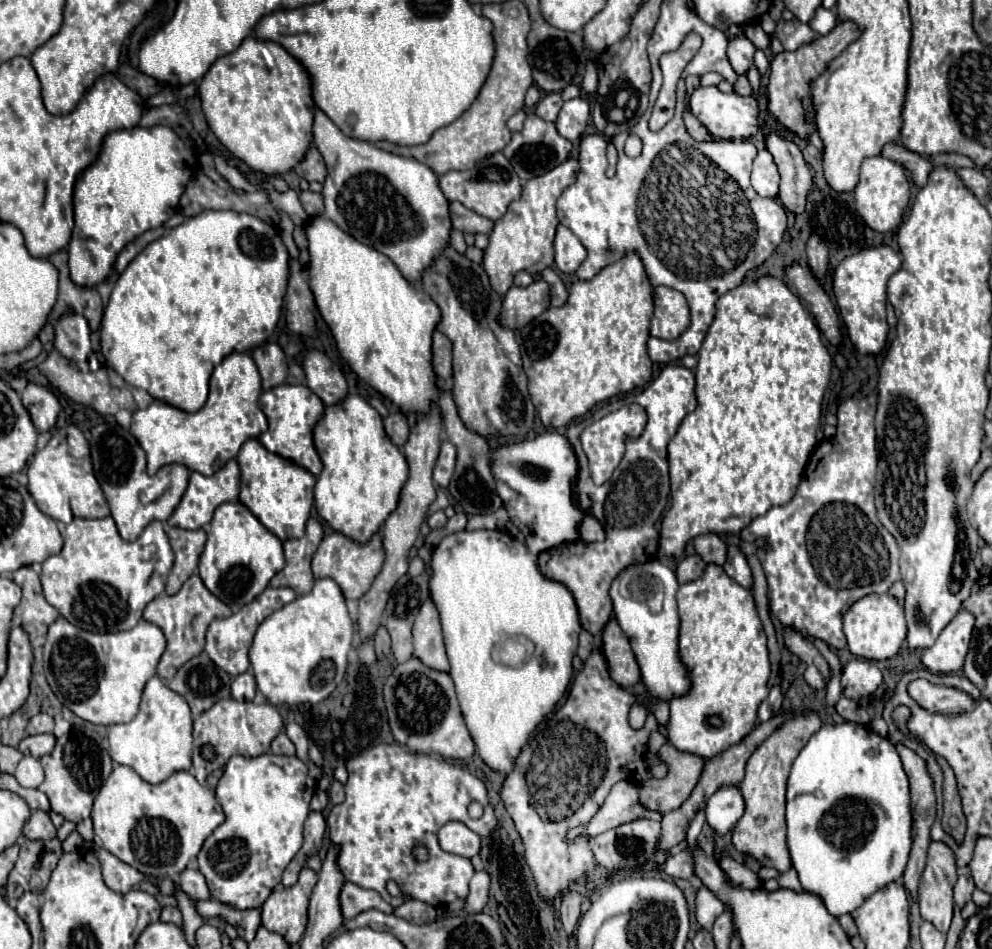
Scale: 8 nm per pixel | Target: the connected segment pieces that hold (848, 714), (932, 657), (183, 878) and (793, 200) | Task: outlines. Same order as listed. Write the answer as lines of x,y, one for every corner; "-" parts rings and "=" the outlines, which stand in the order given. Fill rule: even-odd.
846,696
840,698
840,702
836,704
836,710
846,718
846,720
852,720
852,722
858,722
864,726
868,726
871,722
868,712
864,708
858,708
858,704
=
960,610
952,622
940,632
934,646
922,652
920,662
934,674
956,674
964,666
970,636
974,628
974,616
=
186,868
180,874
180,886
192,900
208,900
210,898
206,878
196,868
=
776,132
768,134
766,148
774,156
774,162
780,170
778,198
782,206
794,214
804,212
806,196
812,188
812,174
802,158
802,152
794,142
780,138

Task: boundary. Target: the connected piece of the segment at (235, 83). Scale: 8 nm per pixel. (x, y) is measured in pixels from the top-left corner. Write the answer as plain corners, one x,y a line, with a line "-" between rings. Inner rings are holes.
248,36
236,52
218,58
210,66
210,72
206,72
198,86
198,94
202,100
206,122
214,136
238,160
242,160
256,172
268,176
286,174
304,160
308,148
312,146
312,124
316,110
312,98
312,78
306,68
276,42
258,42
254,36

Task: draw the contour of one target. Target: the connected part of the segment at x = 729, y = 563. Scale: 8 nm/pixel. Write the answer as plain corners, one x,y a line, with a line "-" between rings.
730,546
730,548
728,548
728,560
726,560
726,564
724,564
724,572
726,572
732,580
736,580
740,586
752,590
752,586
754,586
752,570
750,570
750,566
748,566
748,562
746,562
746,556
744,556
736,546

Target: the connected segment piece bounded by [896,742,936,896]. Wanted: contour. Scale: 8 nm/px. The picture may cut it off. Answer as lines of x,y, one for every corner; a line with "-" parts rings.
896,744
896,750
900,754
900,760
902,760
902,766
908,774
908,780
910,780
910,794
912,794
912,816
914,816
914,824
912,824
912,852
910,852
910,860
908,860
908,866
906,866
906,872
904,872
904,886
906,890
910,892
910,896
916,894
916,888
918,888
918,880
922,876
922,870
926,866
926,850
928,850
928,844
930,844
930,826
936,818
936,796
934,796
934,780
926,768
926,762
910,748
906,748
904,744

